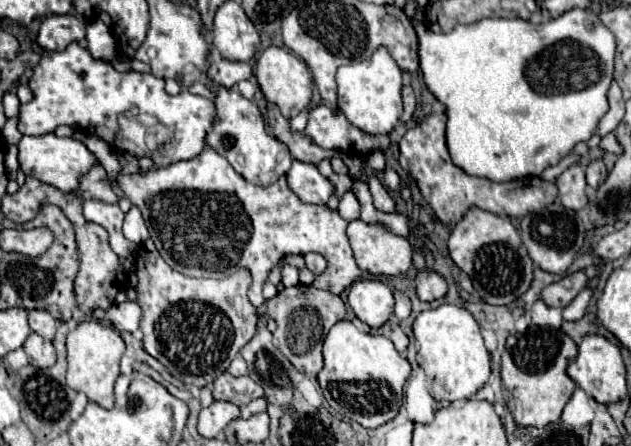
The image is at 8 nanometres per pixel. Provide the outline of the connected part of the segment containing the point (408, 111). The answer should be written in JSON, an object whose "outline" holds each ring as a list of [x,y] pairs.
{"outline":[[[405,82],[405,86],[403,86],[403,108],[405,108],[405,110],[403,110],[403,116],[401,116],[403,122],[409,122],[409,120],[411,120],[413,112],[415,112],[415,104],[417,104],[415,92],[413,92],[411,84]]]}

